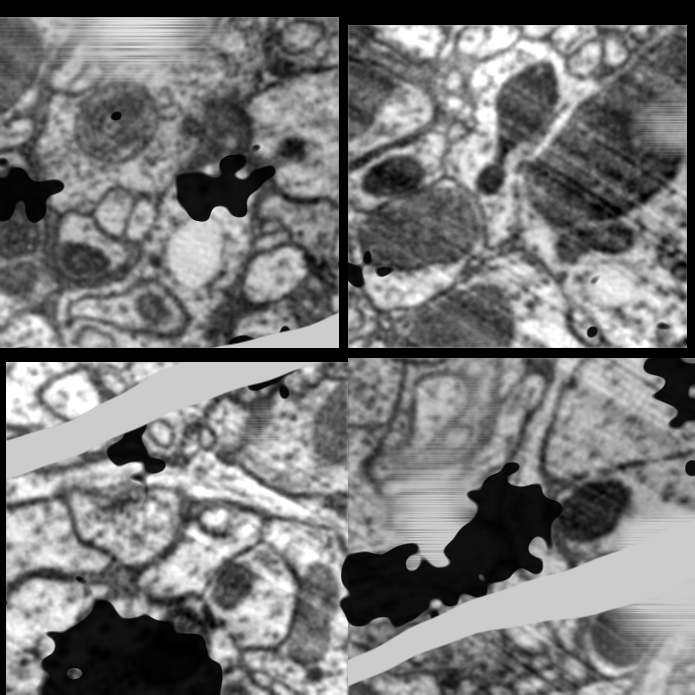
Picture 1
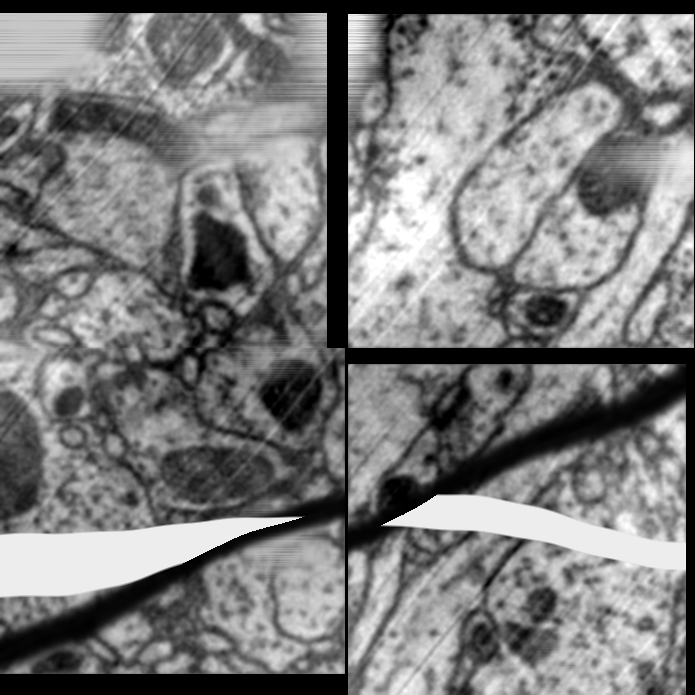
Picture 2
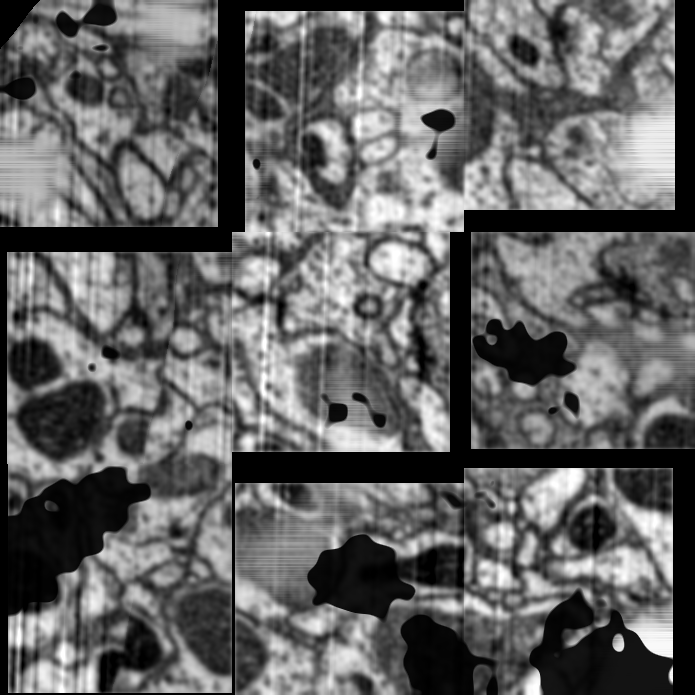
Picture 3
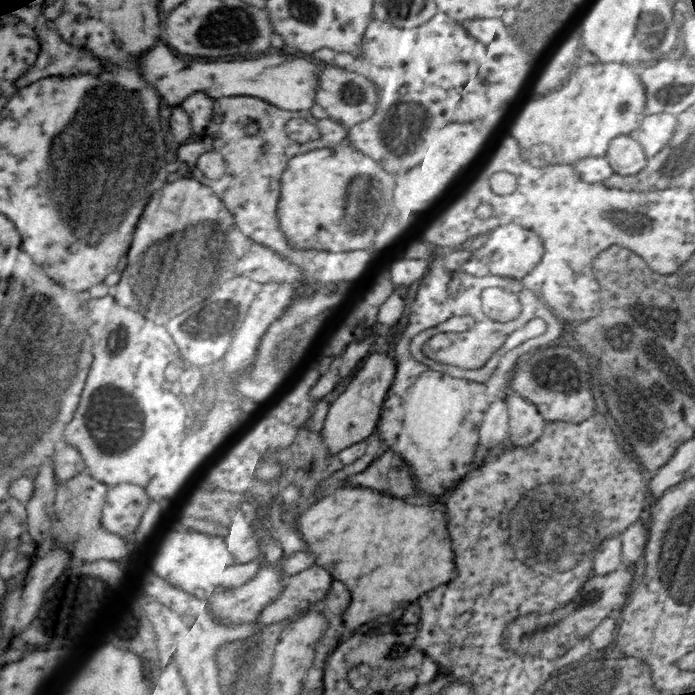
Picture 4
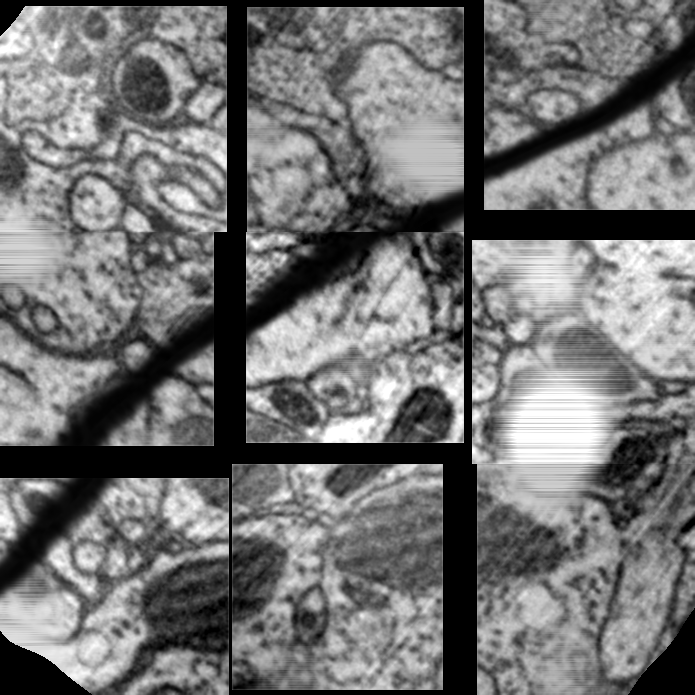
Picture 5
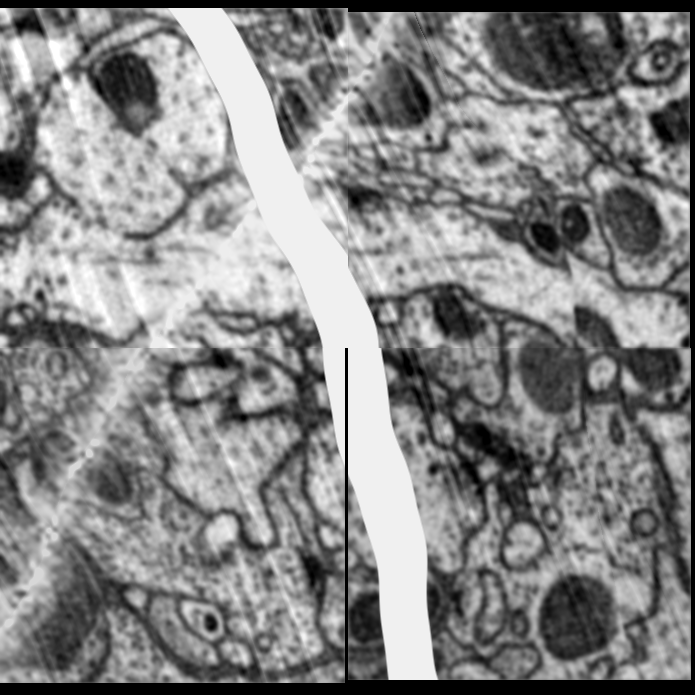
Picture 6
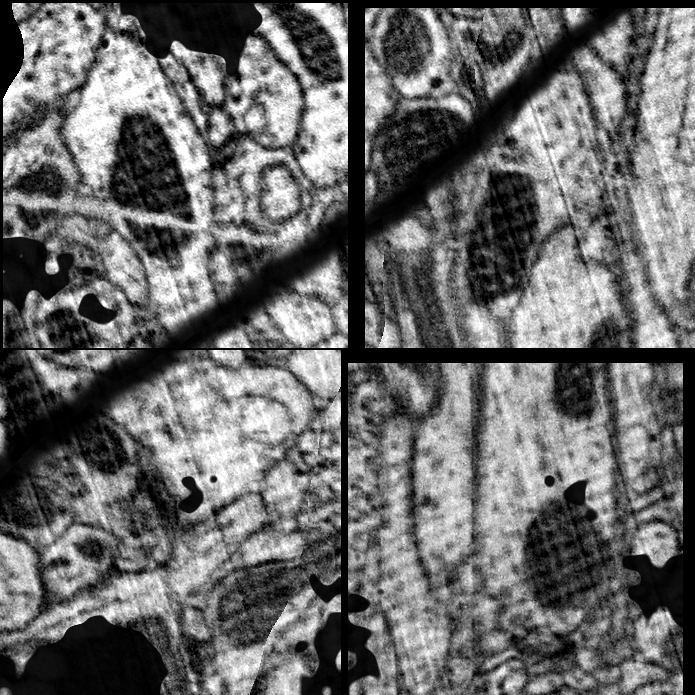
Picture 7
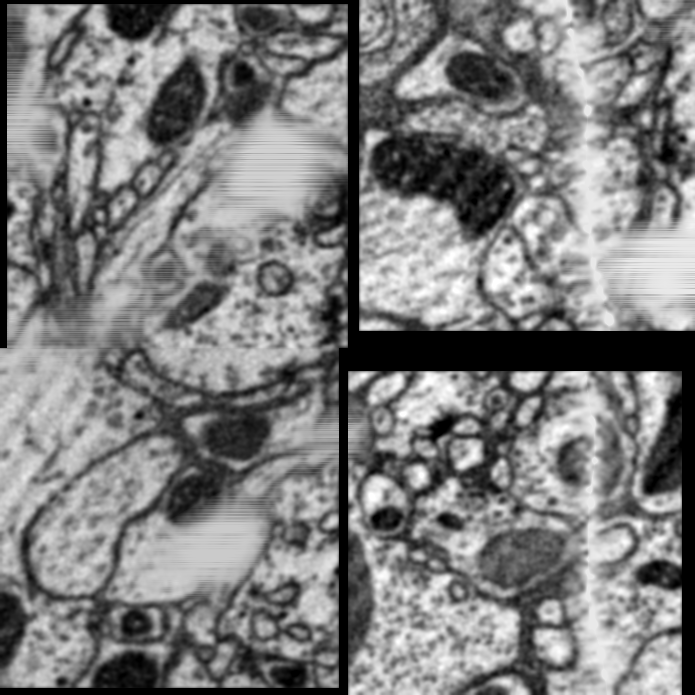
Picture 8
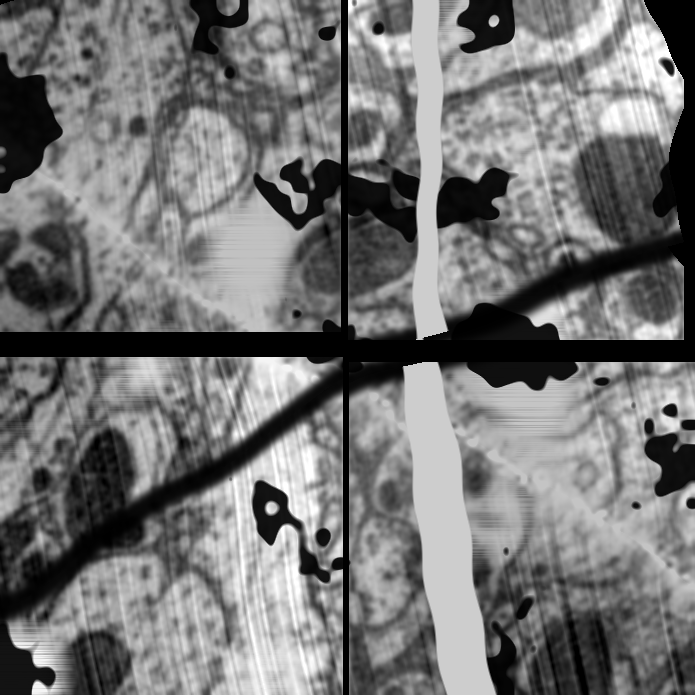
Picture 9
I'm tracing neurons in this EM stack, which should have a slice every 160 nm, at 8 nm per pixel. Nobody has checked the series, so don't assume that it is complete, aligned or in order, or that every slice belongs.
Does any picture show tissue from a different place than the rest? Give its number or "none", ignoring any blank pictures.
7

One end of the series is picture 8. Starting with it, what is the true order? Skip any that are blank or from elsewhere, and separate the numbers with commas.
8, 2, 9, 6, 5, 4, 1, 3

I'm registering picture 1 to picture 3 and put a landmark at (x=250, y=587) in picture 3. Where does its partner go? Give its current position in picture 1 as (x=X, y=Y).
(x=440, y=268)

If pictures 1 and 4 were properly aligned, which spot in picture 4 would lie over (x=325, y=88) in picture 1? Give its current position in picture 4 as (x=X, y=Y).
(x=351, y=616)

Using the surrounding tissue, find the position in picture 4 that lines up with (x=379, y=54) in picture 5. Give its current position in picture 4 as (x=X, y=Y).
(x=479, y=557)

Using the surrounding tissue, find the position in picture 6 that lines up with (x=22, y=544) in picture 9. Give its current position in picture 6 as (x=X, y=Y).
(x=349, y=31)

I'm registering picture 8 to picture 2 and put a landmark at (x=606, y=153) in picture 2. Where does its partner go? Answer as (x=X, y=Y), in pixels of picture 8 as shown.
(x=200, y=480)

